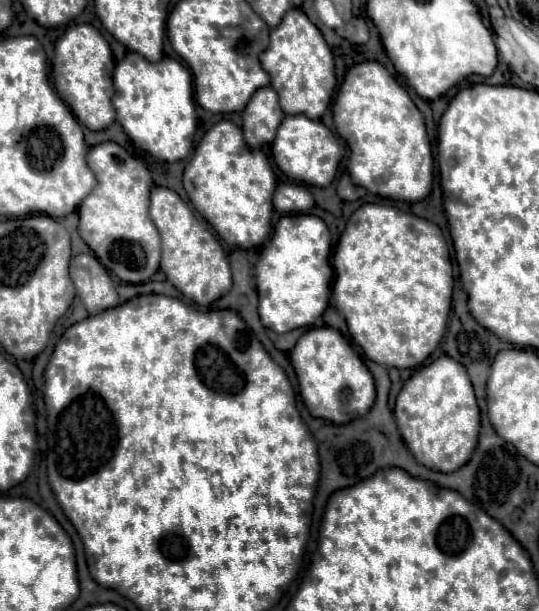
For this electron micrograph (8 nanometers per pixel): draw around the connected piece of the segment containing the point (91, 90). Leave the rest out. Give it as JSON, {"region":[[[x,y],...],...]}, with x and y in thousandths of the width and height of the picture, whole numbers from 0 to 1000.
{"region":[[[137,39],[104,65],[96,98],[96,131],[104,151],[134,177],[145,200],[163,213],[189,213],[212,200],[208,115],[212,95],[204,75],[171,39]]]}

